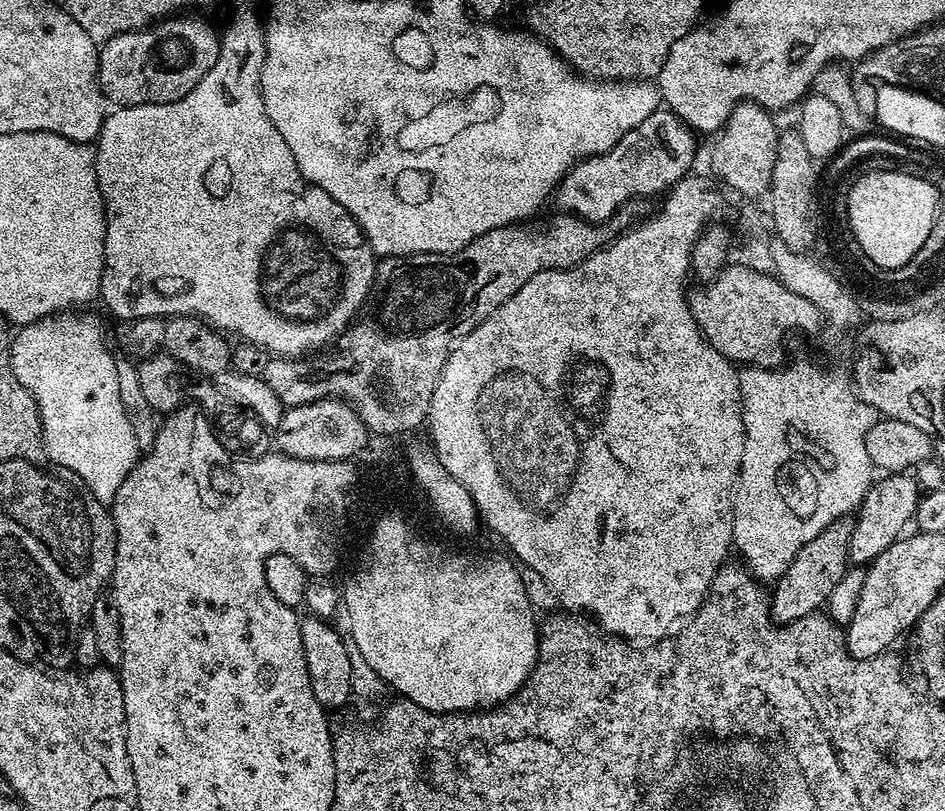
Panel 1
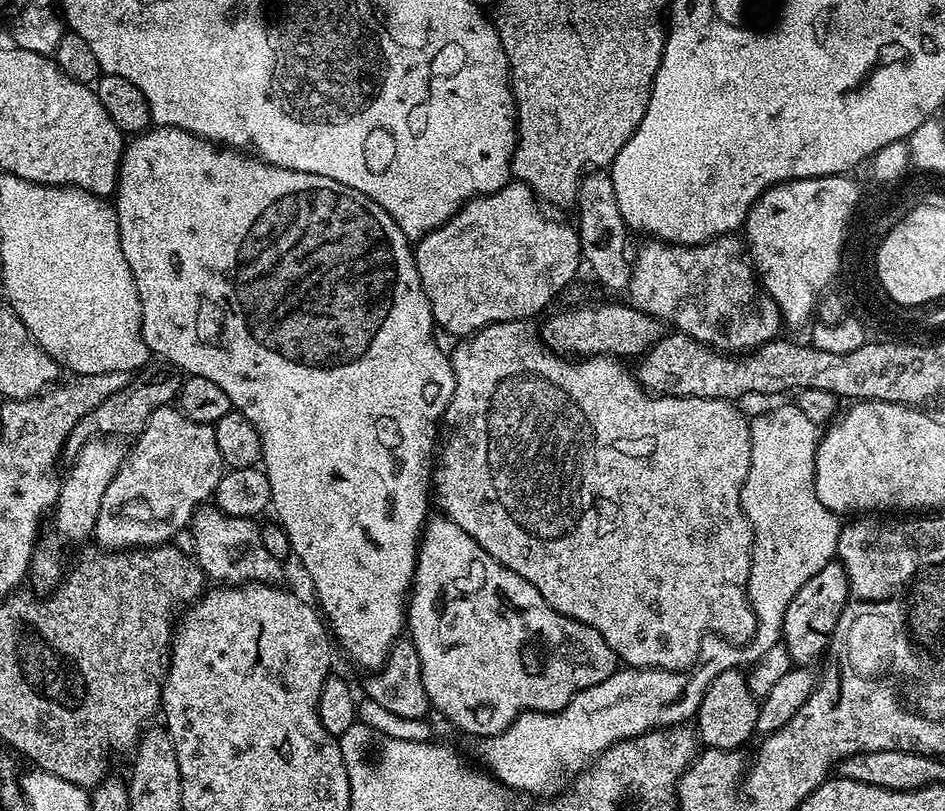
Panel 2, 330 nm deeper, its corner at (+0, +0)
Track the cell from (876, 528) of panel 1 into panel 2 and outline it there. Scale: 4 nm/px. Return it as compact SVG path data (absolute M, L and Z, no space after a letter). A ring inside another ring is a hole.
M838 562L822 566L798 594L786 606L786 618L784 619L784 635L782 642L788 647L793 661L800 666L808 666L825 651L829 651L832 635L838 626L838 618L848 601L848 575L846 570Z

